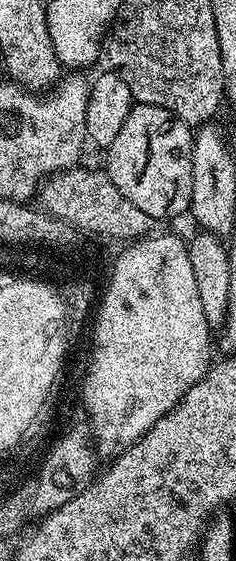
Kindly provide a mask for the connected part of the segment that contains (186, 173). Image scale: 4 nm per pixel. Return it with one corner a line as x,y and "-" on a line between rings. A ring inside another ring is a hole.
136,104
124,120
124,128
105,151
104,172
149,218
185,215
192,200
192,152
195,131
164,108

